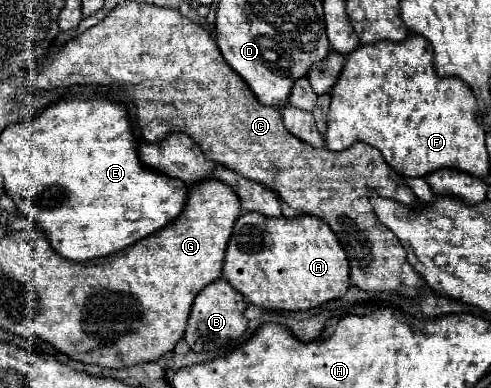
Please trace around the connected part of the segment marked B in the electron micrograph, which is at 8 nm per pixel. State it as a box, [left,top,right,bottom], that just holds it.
[185,278,247,352]

